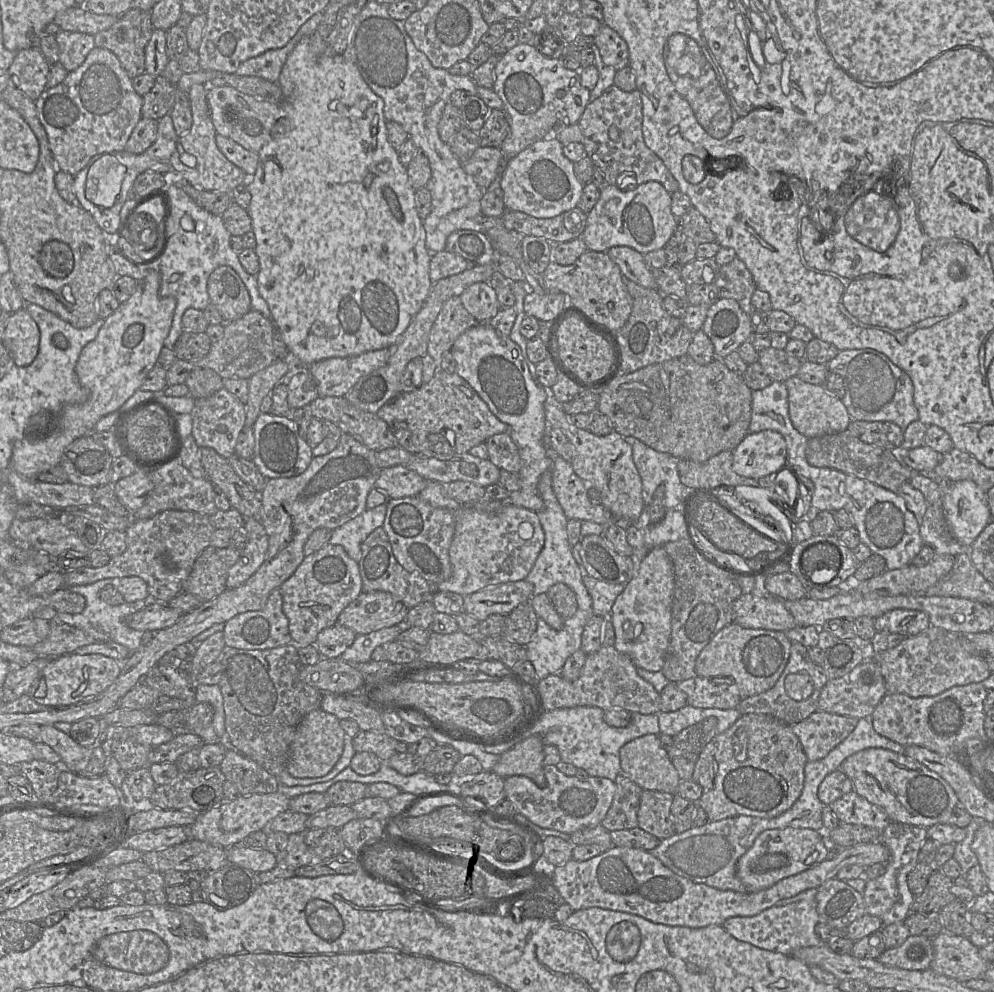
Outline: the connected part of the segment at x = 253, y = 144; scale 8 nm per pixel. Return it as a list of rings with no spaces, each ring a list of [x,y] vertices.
[[[229,85],[209,86],[206,98],[217,133],[256,153],[270,140],[273,127],[282,115],[280,103],[255,98]]]

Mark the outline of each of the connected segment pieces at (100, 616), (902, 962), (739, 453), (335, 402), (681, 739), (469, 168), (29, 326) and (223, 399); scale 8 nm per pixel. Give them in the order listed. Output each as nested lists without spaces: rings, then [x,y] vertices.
[[[103,579],[96,581],[92,584],[71,587],[70,590],[72,592],[78,593],[85,598],[86,602],[83,611],[75,614],[57,612],[55,619],[48,621],[65,623],[73,627],[76,627],[84,631],[93,640],[97,641],[97,643],[114,642],[125,646],[129,650],[129,653],[136,651],[141,646],[143,632],[134,630],[125,623],[125,619],[130,614],[134,613],[132,603],[124,602],[117,606],[111,606],[105,601],[101,600],[99,597],[99,591],[103,587],[111,584],[116,589],[118,581],[119,579]]]
[[[910,935],[896,948],[886,949],[878,961],[886,966],[906,970],[926,970],[934,957],[933,938]]]
[[[774,430],[748,433],[733,450],[733,470],[743,477],[760,479],[786,466],[787,444]]]
[[[319,396],[308,406],[312,417],[332,422],[370,450],[376,452],[398,446],[382,419],[353,406],[344,396]]]
[[[709,718],[682,730],[673,737],[668,756],[677,770],[680,780],[693,778],[695,765],[706,745],[717,736],[717,719]]]
[[[479,147],[473,155],[463,163],[463,168],[480,188],[486,190],[497,176],[501,163],[500,147]]]
[[[26,306],[9,315],[3,342],[17,366],[28,366],[37,357],[40,330]]]
[[[225,388],[213,395],[197,399],[190,412],[192,417],[192,433],[199,448],[212,448],[224,458],[235,453],[238,436],[245,425],[245,405]]]

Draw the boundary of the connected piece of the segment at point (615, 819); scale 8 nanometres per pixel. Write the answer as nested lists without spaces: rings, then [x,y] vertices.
[[[625,774],[615,780],[616,792],[601,825],[609,832],[638,827],[638,809],[643,789]]]

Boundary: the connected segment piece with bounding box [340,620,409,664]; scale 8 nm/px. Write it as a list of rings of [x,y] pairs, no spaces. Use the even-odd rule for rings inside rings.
[[[406,621],[383,628],[369,634],[357,635],[354,642],[340,656],[349,664],[366,663],[371,660],[371,654],[377,647],[384,647],[396,641],[398,635],[409,628]]]

